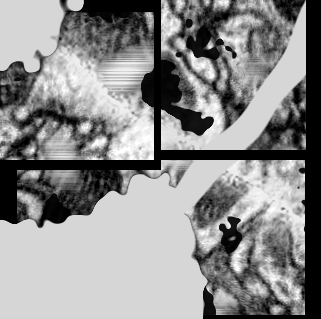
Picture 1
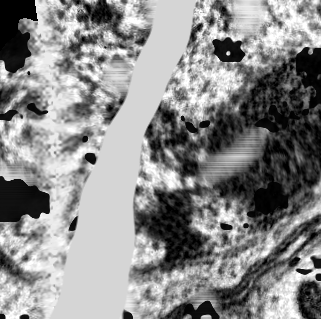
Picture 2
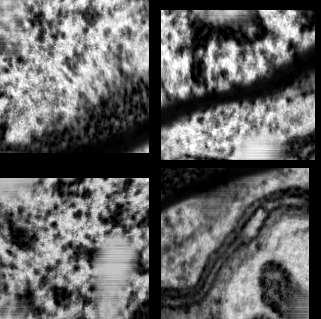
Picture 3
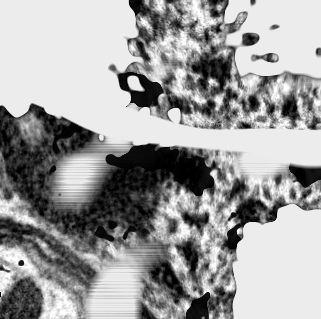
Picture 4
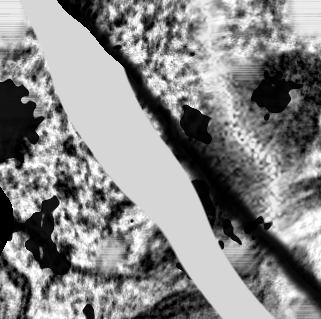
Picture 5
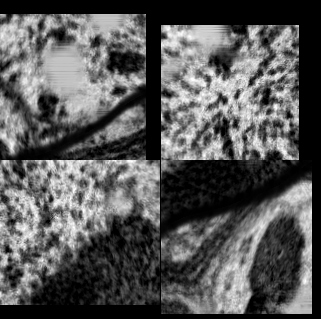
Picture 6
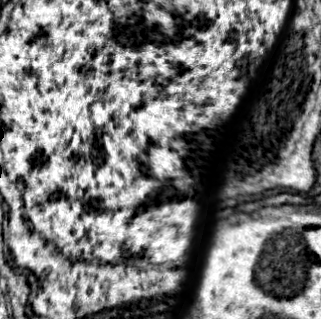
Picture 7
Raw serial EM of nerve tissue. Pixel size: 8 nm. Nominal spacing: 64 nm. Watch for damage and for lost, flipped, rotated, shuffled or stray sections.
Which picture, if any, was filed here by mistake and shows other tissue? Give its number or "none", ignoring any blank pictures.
1

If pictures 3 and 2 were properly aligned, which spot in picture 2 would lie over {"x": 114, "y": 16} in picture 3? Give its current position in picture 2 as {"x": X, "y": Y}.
{"x": 289, "y": 8}

